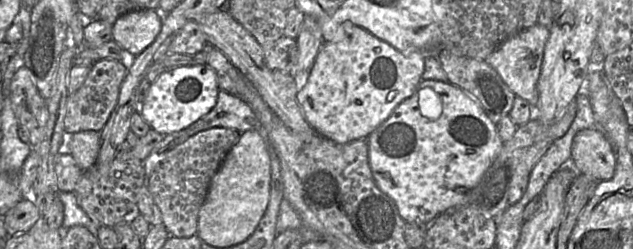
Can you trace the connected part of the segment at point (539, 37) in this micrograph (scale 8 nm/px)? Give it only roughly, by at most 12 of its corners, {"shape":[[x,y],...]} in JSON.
{"shape":[[536,23],[484,60],[534,109],[550,30]]}

